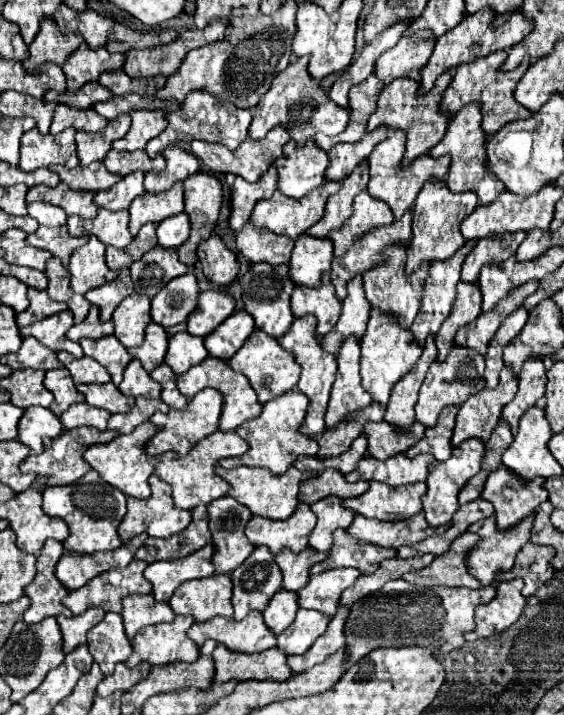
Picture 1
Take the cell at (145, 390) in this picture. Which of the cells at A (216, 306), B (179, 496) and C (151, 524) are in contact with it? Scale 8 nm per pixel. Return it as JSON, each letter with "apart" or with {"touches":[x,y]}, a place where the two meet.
{"A":"apart","B":"apart","C":"apart"}

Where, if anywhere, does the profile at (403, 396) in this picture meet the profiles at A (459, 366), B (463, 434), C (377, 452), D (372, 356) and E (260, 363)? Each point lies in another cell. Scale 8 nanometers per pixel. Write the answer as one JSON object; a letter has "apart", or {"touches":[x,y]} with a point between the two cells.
{"A":{"touches":[418,391]},"B":"apart","C":{"touches":[397,429]},"D":{"touches":[403,377]},"E":"apart"}

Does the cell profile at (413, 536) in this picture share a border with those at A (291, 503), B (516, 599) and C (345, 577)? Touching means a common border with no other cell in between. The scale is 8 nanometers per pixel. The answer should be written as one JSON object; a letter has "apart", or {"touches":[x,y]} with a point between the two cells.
{"A":"apart","B":"apart","C":"apart"}

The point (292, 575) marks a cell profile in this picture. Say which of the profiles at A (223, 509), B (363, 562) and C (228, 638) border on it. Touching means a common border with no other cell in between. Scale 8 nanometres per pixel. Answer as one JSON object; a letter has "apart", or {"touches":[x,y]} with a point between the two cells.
{"A":"apart","B":{"touches":[316,563]},"C":"apart"}

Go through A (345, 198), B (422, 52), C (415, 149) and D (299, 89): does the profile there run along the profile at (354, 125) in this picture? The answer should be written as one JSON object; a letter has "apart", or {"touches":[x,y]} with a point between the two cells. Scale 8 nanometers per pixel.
{"A":"apart","B":{"touches":[379,79]},"C":{"touches":[375,108]},"D":{"touches":[339,132]}}

